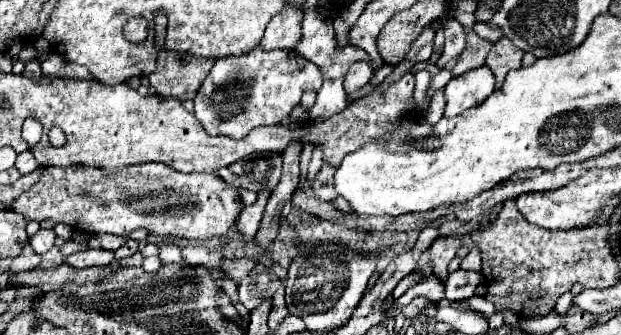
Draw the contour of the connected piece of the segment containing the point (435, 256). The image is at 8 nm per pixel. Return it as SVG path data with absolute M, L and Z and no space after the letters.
M438 236L432 242L432 246L428 248L432 270L442 282L446 282L446 278L448 278L448 264L456 256L460 246L462 246L462 236Z

